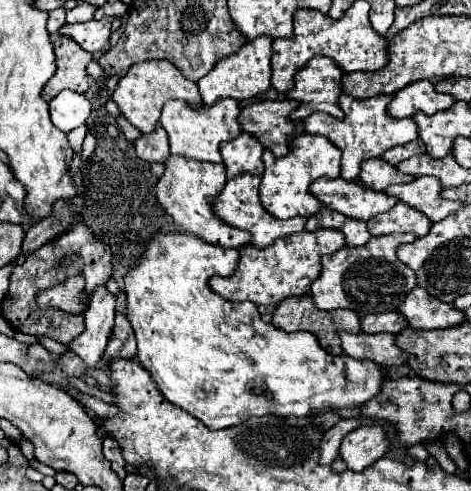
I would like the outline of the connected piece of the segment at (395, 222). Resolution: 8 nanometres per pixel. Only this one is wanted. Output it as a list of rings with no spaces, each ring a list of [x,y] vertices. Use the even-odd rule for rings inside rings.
[[[398,201],[390,211],[374,215],[368,221],[368,227],[370,227],[372,235],[390,235],[396,231],[400,231],[400,233],[412,231],[418,237],[424,237],[424,235],[428,235],[430,227],[432,227],[432,221],[426,215],[422,215],[422,211],[416,211],[414,207],[406,207],[406,203]]]

